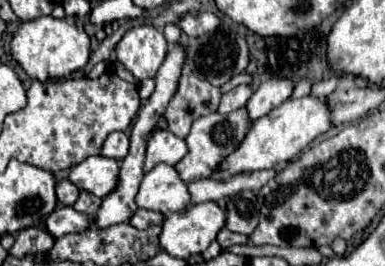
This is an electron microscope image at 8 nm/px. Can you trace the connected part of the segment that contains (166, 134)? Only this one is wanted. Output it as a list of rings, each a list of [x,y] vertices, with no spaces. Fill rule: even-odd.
[[[155,129],[147,141],[147,155],[143,171],[151,171],[157,163],[175,165],[187,153],[187,145],[183,139],[175,137],[171,131]]]

